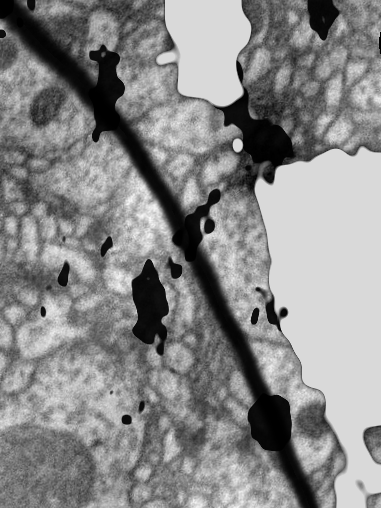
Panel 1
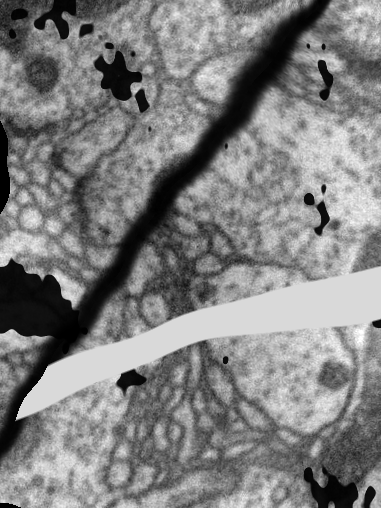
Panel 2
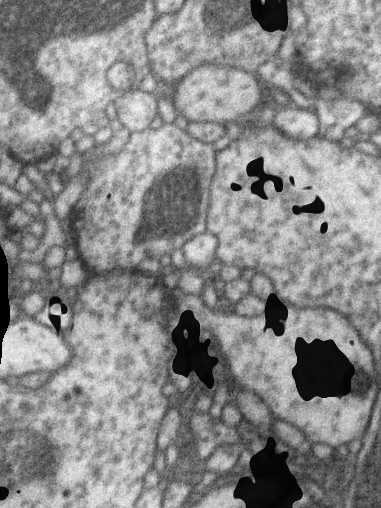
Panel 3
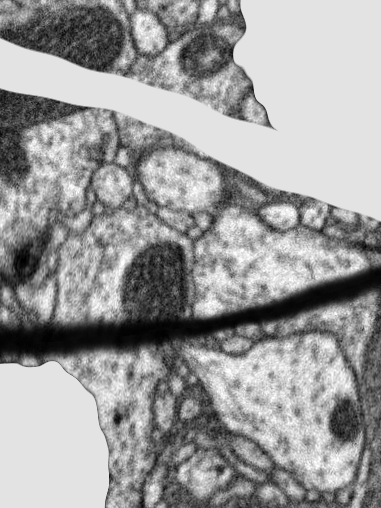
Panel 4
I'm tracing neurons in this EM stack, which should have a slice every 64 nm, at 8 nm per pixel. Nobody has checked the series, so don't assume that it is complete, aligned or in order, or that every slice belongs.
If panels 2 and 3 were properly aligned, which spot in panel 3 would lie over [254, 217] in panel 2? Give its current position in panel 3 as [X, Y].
[291, 259]

